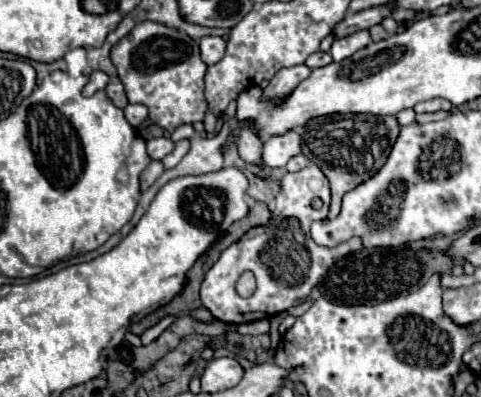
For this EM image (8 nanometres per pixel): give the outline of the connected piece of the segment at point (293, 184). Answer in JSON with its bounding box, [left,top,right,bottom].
[201,163,363,325]

